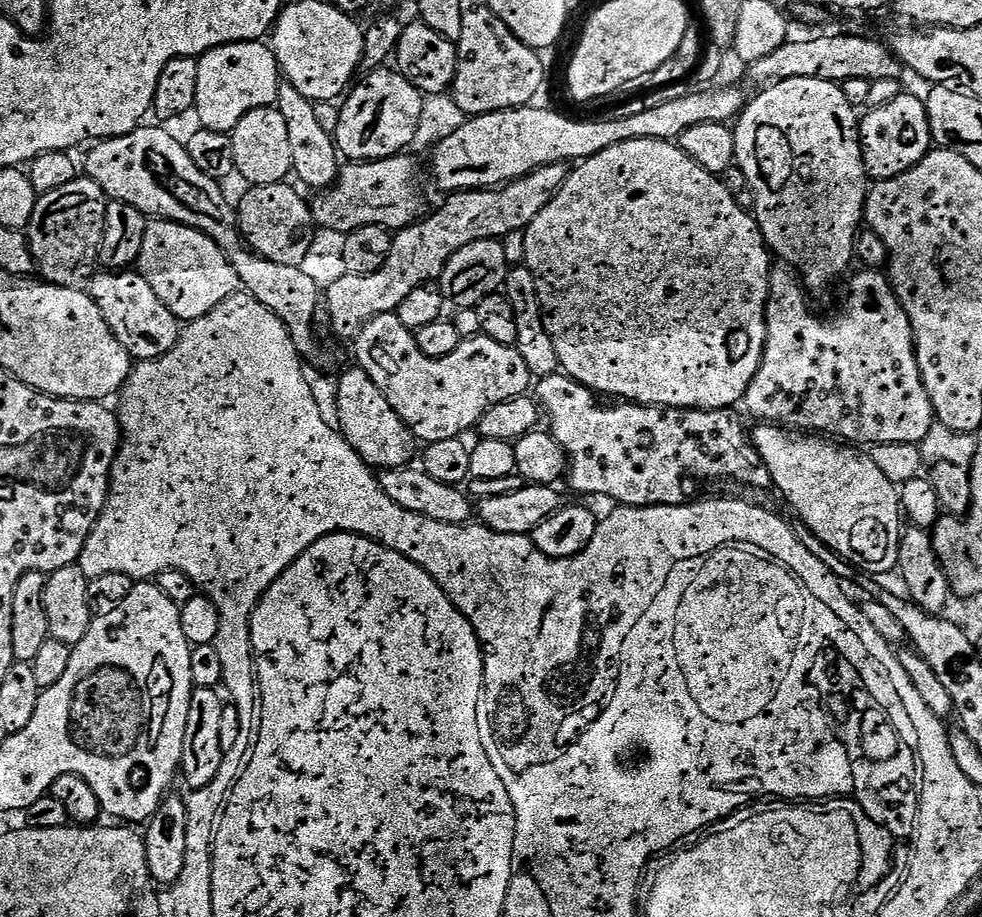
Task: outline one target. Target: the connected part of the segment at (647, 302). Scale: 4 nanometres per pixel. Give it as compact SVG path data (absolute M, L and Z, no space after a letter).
M631 140L610 146L606 150L599 152L597 156L591 156L588 160L579 165L580 168L569 175L567 182L560 187L560 193L545 206L534 218L534 222L529 224L524 236L524 252L544 271L544 280L552 287L552 292L556 295L556 308L560 311L560 325L554 328L553 342L557 350L557 358L560 360L560 368L563 375L570 376L587 388L591 388L593 393L601 394L605 392L608 396L620 396L621 401L639 404L641 406L655 406L665 410L670 408L732 408L736 403L743 401L748 394L748 387L758 374L760 364L764 361L764 344L768 341L768 306L770 303L770 280L768 284L768 256L770 249L764 242L764 235L760 233L760 226L756 223L755 215L748 212L732 197L732 192L723 184L723 179L717 178L693 160L682 147L667 140Z

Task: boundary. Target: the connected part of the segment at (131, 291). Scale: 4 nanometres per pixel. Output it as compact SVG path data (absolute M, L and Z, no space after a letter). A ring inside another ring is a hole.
M104 270L92 277L90 293L101 308L118 342L132 356L133 361L157 360L174 350L180 342L182 322L154 294L150 282L136 270Z

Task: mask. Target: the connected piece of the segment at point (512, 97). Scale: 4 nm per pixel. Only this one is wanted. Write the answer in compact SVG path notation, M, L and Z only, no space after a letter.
M484 8L477 12L465 11L464 35L458 41L458 48L466 57L466 62L457 69L454 97L469 117L529 107L548 80L544 60L540 57L543 55L528 44L523 44L499 11L487 12Z

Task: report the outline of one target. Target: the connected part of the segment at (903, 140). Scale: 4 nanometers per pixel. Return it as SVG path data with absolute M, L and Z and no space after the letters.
M902 94L881 108L871 109L860 126L860 142L864 150L864 166L873 181L889 180L921 164L934 148L932 126L928 121L925 101L916 96Z

